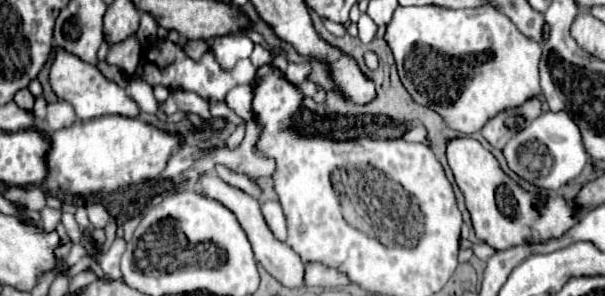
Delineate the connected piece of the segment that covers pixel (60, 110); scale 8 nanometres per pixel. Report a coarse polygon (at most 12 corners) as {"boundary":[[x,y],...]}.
{"boundary":[[65,101],[47,103],[51,129],[67,127],[77,117]]}

